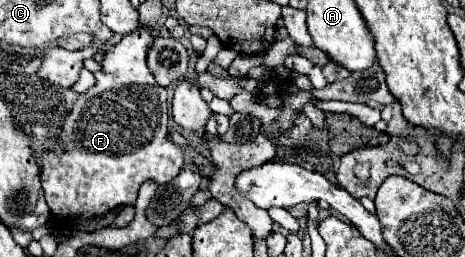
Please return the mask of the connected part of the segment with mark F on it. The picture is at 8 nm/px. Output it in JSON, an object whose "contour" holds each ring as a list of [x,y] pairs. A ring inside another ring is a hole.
{"contour":[[[138,27],[136,31],[132,31],[130,35],[124,35],[122,41],[116,45],[116,47],[110,47],[106,53],[104,53],[104,59],[100,61],[102,65],[102,73],[104,75],[98,75],[98,71],[94,73],[96,77],[96,83],[86,91],[86,93],[80,93],[78,99],[74,101],[72,109],[66,113],[62,125],[60,125],[60,133],[56,135],[58,139],[58,147],[50,147],[46,151],[42,151],[40,155],[40,179],[42,179],[42,189],[46,193],[46,203],[50,207],[50,225],[52,227],[64,227],[68,225],[72,219],[76,217],[100,217],[100,215],[106,215],[108,211],[116,209],[116,207],[124,207],[124,205],[134,205],[136,203],[136,197],[138,197],[138,189],[144,181],[154,181],[158,185],[162,183],[170,183],[178,173],[180,173],[180,167],[184,163],[184,157],[182,157],[182,149],[168,141],[168,103],[166,103],[166,89],[164,87],[158,87],[158,83],[154,83],[154,77],[150,75],[148,67],[146,67],[146,51],[150,49],[150,43],[154,41],[154,31],[152,29],[144,29],[144,27]]]}

